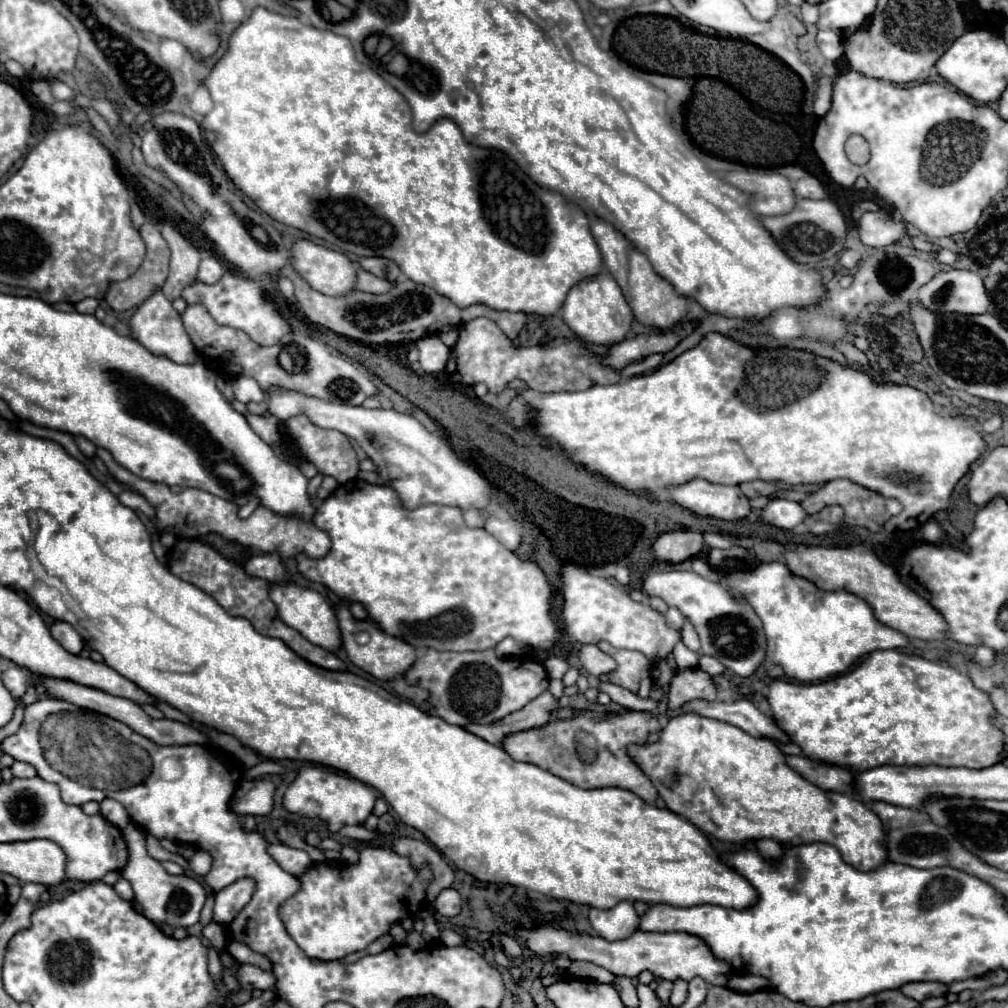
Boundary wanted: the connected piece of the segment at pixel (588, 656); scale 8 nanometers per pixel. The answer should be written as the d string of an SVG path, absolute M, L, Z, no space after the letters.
M584 645L580 649L580 663L588 671L588 675L594 675L594 677L608 675L616 669L616 661L606 653L602 653L596 645Z

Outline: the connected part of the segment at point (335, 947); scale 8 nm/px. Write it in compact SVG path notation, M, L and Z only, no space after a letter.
M364 847L360 851L358 863L352 865L344 861L326 861L314 865L300 877L300 889L278 907L278 915L296 945L308 957L322 961L336 961L348 953L362 951L386 935L392 923L398 923L404 917L416 917L420 907L426 905L426 889L434 879L432 867L428 863L414 867L408 857L398 855L386 847Z

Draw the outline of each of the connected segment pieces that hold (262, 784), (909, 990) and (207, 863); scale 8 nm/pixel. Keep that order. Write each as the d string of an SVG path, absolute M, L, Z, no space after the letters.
M268 779L242 781L232 799L232 811L236 815L268 815L272 811L274 783Z
M906 983L900 987L900 991L910 997L916 999L918 1003L928 999L928 997L938 997L938 995L946 995L948 987L944 983Z
M198 849L196 855L188 861L190 869L192 869L196 875L208 875L210 869L212 869L212 863L214 863L212 855L210 855L208 851L202 851L202 849Z

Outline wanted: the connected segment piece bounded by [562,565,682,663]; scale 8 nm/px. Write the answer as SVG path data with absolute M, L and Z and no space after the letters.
M564 565L564 569L562 569L562 589L564 589L564 611L562 611L564 629L572 639L580 639L580 643L608 641L610 645L620 647L620 649L636 649L636 651L644 653L650 663L656 663L660 659L666 659L670 655L670 651L674 649L674 645L682 639L682 631L670 627L662 613L654 611L648 605L632 601L632 597L628 593L624 593L620 587L616 587L608 579L594 577L590 573L586 573L584 569L576 569L574 565Z

